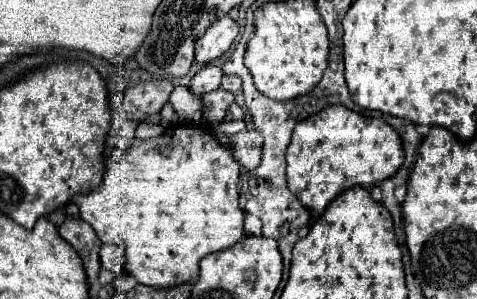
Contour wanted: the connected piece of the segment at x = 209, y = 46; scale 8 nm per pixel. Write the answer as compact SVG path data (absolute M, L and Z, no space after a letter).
M224 16L220 20L216 20L206 32L204 36L196 42L196 50L194 50L194 58L198 64L208 64L214 58L220 58L234 42L238 34L238 24Z

